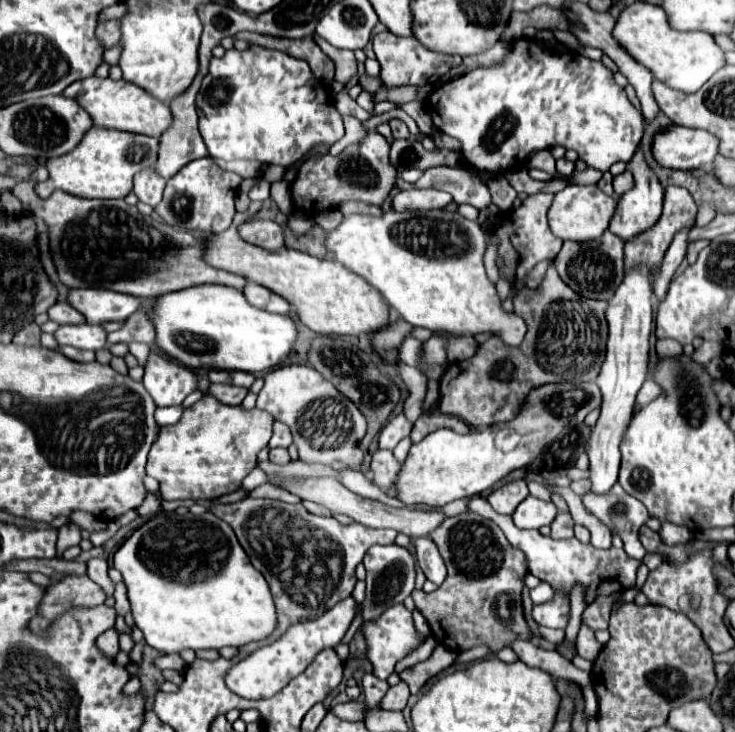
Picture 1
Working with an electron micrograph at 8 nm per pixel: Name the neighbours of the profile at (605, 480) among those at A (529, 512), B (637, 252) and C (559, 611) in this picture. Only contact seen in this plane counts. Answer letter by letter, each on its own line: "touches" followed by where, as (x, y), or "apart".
A: apart
B: touches (641, 262)
C: apart

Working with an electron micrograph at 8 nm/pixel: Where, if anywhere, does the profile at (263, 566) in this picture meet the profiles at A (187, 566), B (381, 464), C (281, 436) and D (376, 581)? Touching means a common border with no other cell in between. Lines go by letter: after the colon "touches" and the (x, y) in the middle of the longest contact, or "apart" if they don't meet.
A: touches (251, 564)
B: apart
C: apart
D: touches (373, 545)

